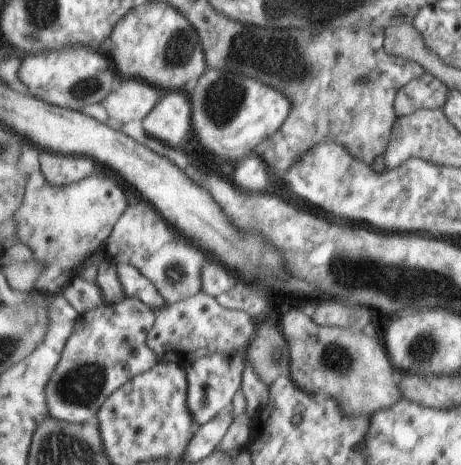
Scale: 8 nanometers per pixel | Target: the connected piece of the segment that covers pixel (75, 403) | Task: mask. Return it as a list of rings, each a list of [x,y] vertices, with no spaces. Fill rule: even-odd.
[[[128,297],[120,303],[106,302],[97,309],[81,315],[47,384],[49,414],[54,418],[73,423],[88,422],[98,417],[102,405],[121,386],[135,376],[154,368],[160,358],[147,344],[147,336],[156,319],[156,310],[136,297]]]

